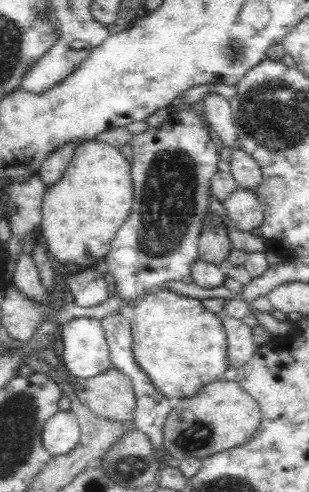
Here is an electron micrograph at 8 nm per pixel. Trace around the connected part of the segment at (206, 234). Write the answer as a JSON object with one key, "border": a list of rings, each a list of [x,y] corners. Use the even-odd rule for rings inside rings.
{"border":[[[208,210],[204,220],[202,220],[200,236],[198,241],[200,261],[216,264],[221,266],[222,262],[227,261],[231,248],[231,240],[229,237],[229,230],[231,223],[226,216],[218,216],[218,214]]]}

